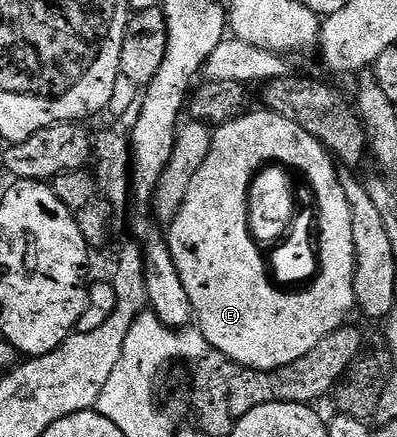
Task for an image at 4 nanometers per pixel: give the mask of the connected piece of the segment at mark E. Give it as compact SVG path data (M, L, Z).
M259 112L248 113L245 117L237 115L213 132L210 155L206 155L206 163L198 167L198 175L194 175L194 183L190 183L190 191L186 191L186 199L178 215L167 226L166 240L170 255L178 267L178 275L182 275L182 287L186 287L186 295L190 295L195 324L200 324L205 339L212 344L209 346L215 352L251 369L277 369L314 351L314 347L318 347L326 335L341 328L349 320L348 312L357 308L354 295L355 267L352 263L340 265L340 252L344 247L346 249L346 239L351 235L350 204L343 193L337 166L332 166L333 158L329 151L306 130L298 127L298 123L282 119L282 115L277 113Z

